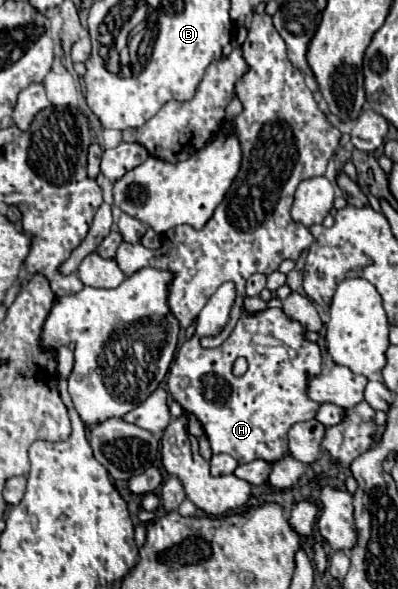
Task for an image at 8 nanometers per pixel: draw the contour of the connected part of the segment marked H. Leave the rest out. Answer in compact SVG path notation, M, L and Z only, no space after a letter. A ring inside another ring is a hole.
M265 309L257 315L249 315L247 311L237 321L237 327L233 329L231 337L215 349L203 349L199 345L197 335L183 343L173 365L169 367L169 391L173 399L189 413L193 413L211 443L213 453L229 453L239 463L251 463L255 459L263 459L267 463L277 463L277 459L283 459L289 453L287 447L287 433L293 423L313 419L319 403L311 401L307 395L307 381L313 375L321 373L321 349L317 343L311 343L305 339L305 329L289 319L283 309ZM237 357L245 357L249 363L249 369L245 375L235 377L233 375L233 361Z

